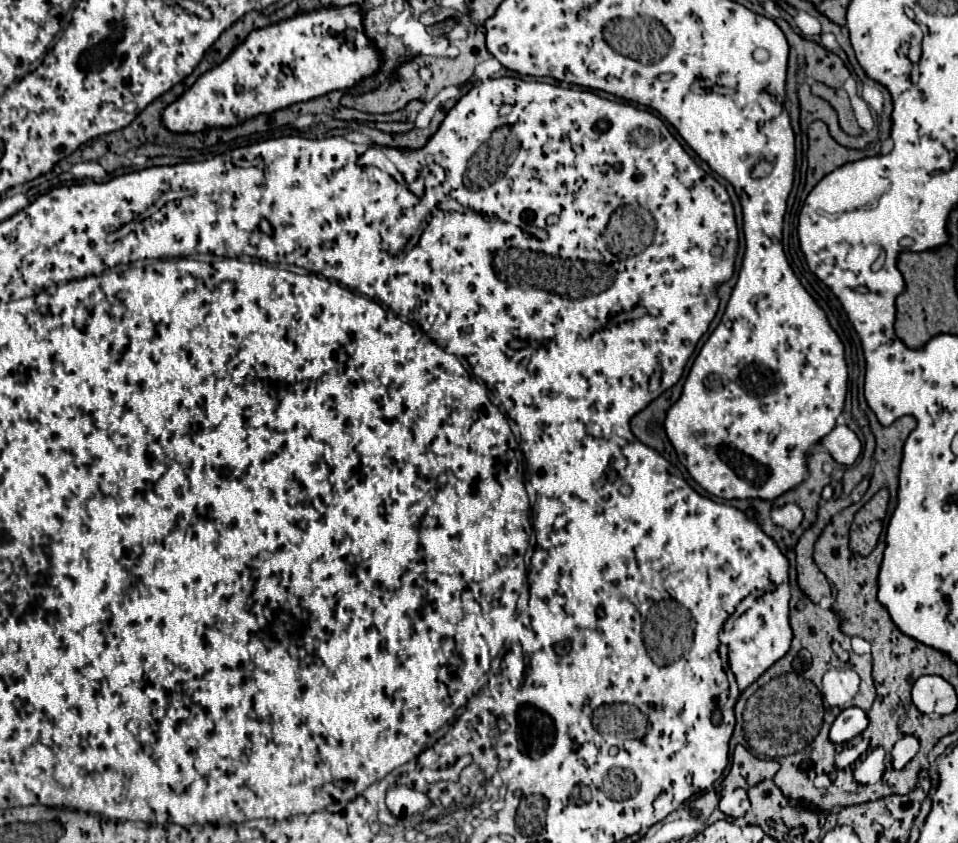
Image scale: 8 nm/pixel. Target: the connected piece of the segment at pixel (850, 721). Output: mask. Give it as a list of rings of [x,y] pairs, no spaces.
[[[858,707],[844,709],[836,717],[836,721],[832,723],[830,741],[832,743],[846,743],[846,741],[854,739],[856,735],[860,735],[866,727],[868,727],[868,717],[862,709],[858,709]]]

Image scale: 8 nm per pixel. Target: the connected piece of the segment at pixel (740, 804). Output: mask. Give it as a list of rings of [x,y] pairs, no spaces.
[[[736,789],[732,793],[726,793],[720,801],[720,811],[732,819],[746,815],[748,809],[750,809],[750,801],[748,801],[748,795],[744,789]]]

